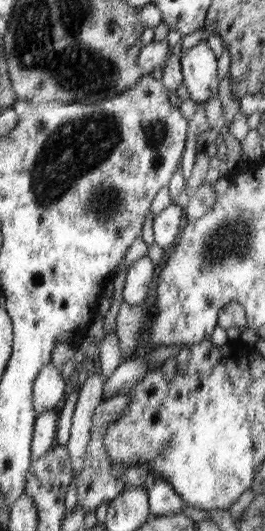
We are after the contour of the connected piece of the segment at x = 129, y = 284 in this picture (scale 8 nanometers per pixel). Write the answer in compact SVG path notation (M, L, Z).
M147 255L137 259L126 270L126 281L123 289L123 299L131 304L144 303L149 293L149 285L155 273L155 265Z

